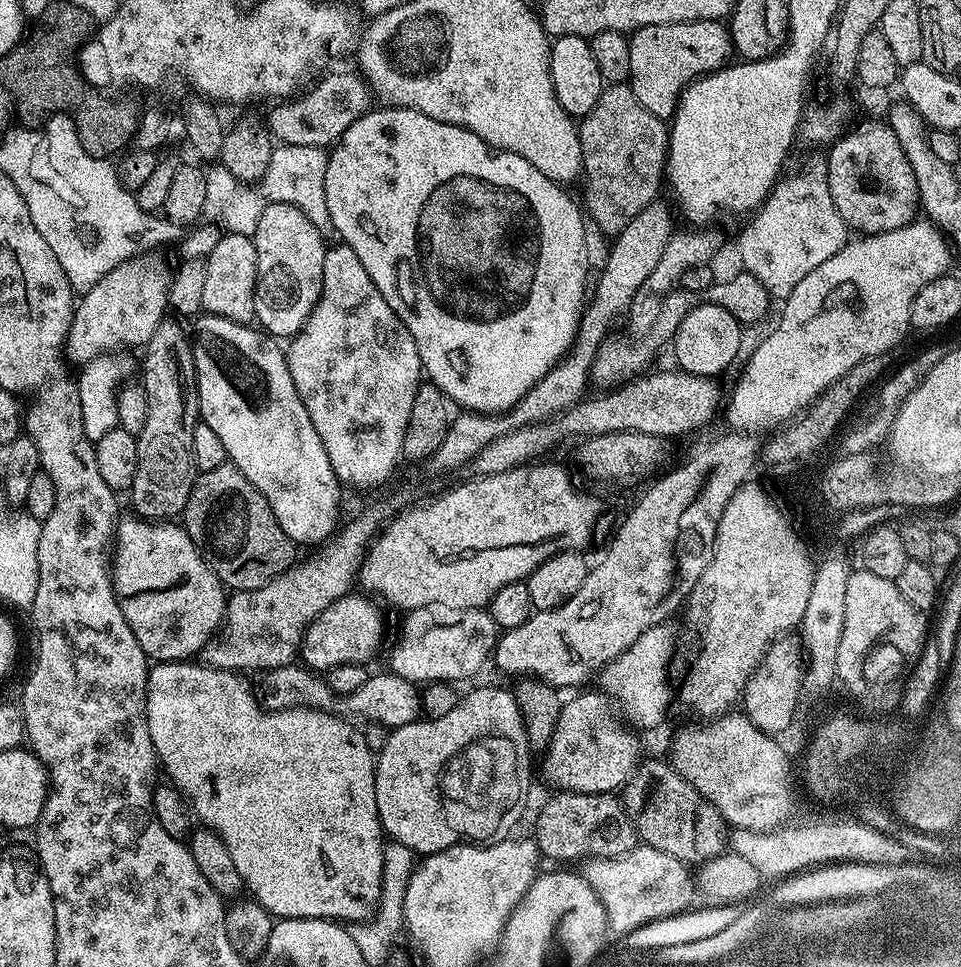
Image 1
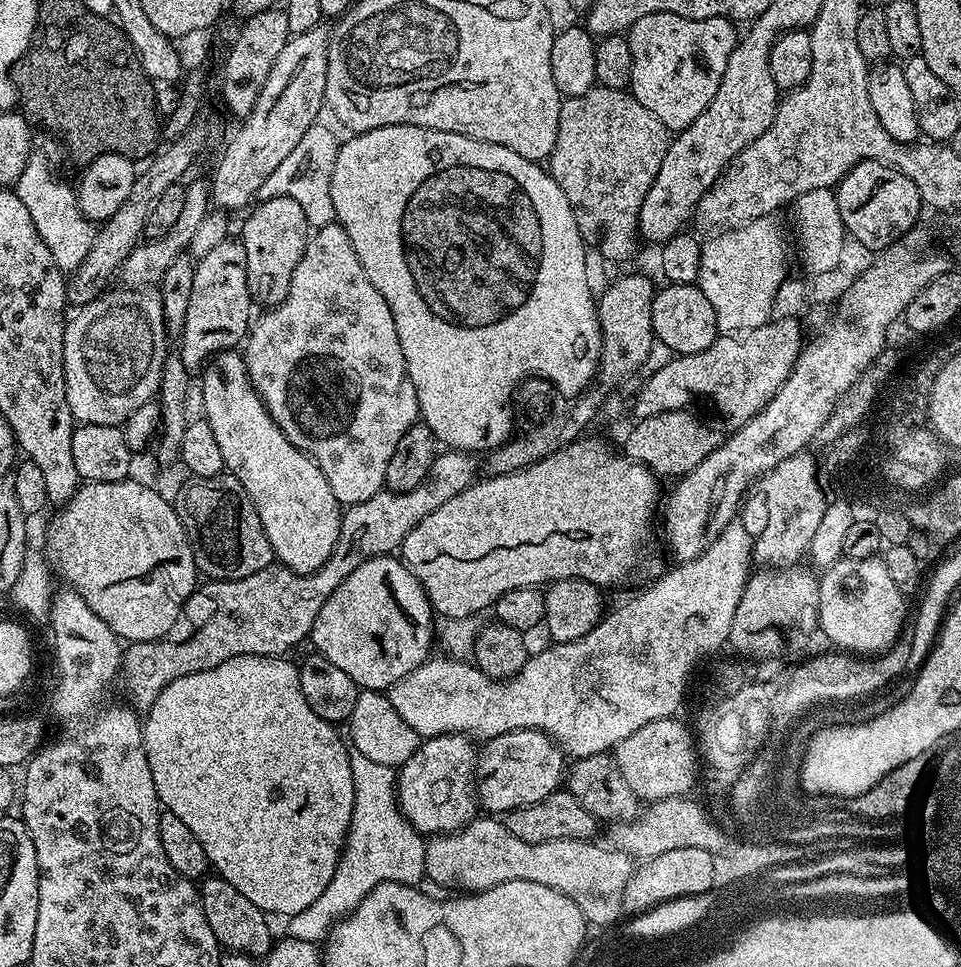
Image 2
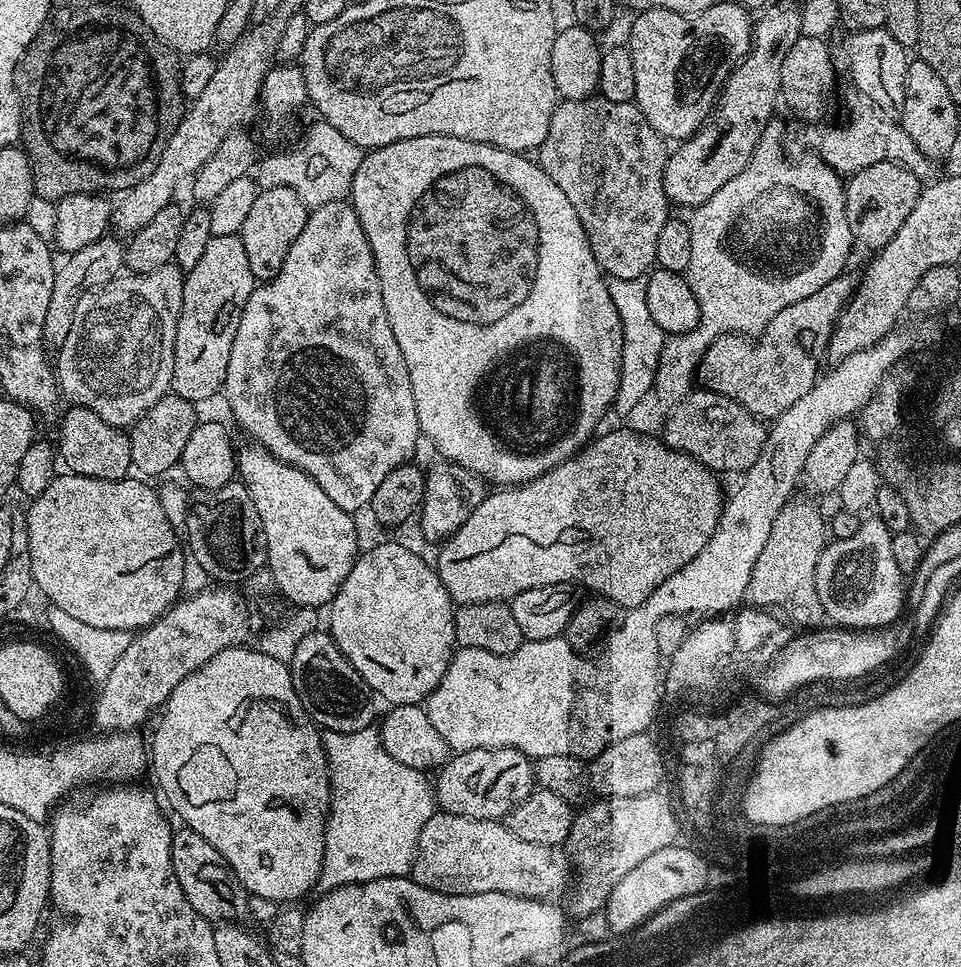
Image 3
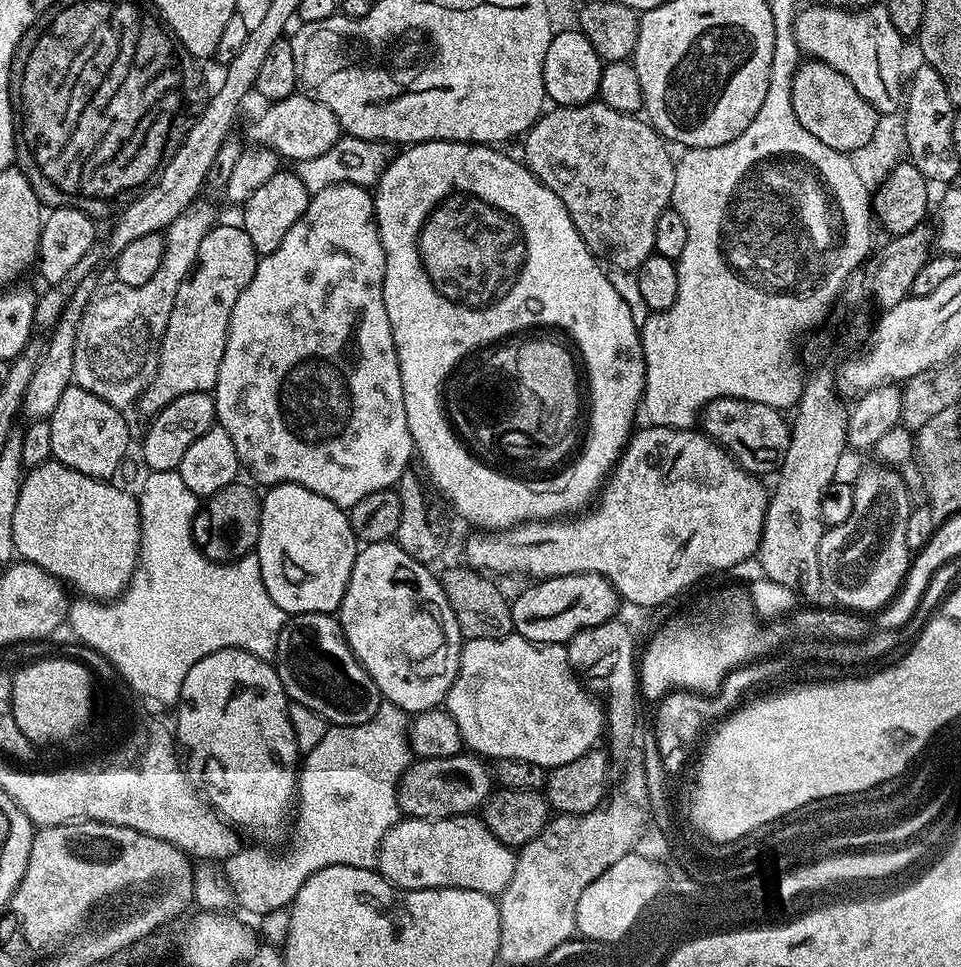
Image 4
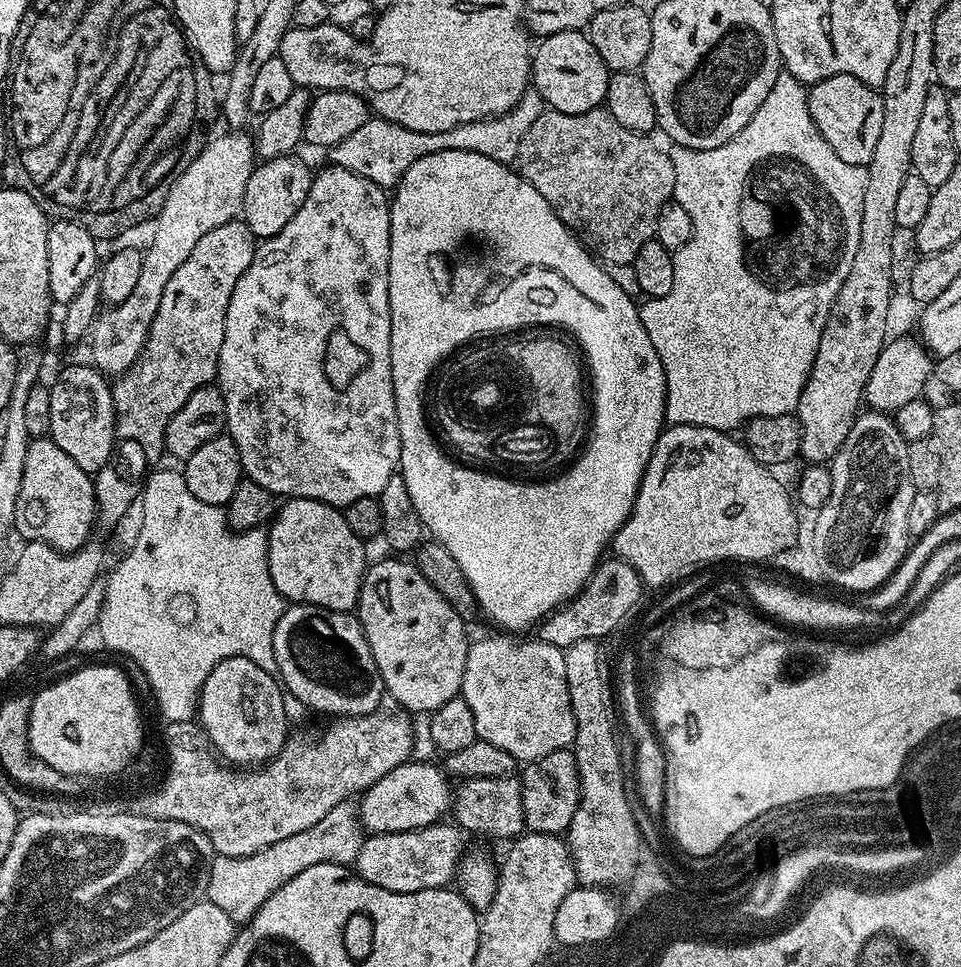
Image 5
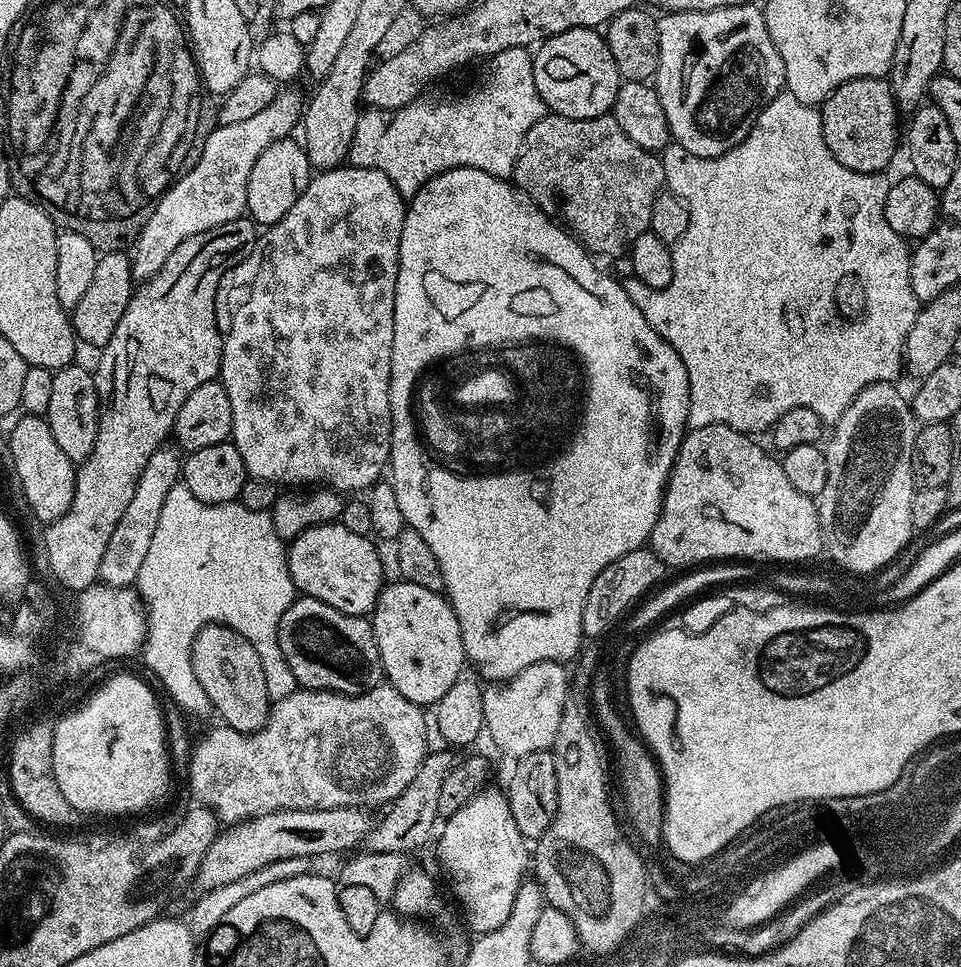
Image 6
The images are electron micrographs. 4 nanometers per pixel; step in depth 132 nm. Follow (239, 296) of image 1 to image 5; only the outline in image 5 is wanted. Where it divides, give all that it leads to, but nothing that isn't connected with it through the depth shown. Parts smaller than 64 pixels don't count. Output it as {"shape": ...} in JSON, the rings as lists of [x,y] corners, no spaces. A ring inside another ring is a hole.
{"shape":[[[240,218],[202,237],[198,246],[190,250],[190,258],[166,282],[162,302],[158,302],[158,314],[154,314],[144,348],[134,366],[115,377],[112,401],[116,411],[116,439],[137,444],[146,459],[156,460],[165,455],[164,435],[170,418],[186,406],[186,398],[194,390],[207,388],[217,379],[230,294],[234,294],[238,278],[246,274],[257,243],[257,237]]]}

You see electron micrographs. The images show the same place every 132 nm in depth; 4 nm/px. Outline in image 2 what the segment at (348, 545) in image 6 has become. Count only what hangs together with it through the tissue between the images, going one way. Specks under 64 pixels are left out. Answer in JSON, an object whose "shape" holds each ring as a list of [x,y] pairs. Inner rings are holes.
{"shape":[[[229,350],[220,352],[219,355],[213,356],[202,370],[204,377],[200,380],[200,400],[204,403],[203,419],[207,420],[210,430],[214,430],[214,439],[218,441],[218,446],[222,449],[222,462],[225,469],[231,475],[238,478],[238,482],[242,482],[242,486],[246,490],[246,494],[254,502],[254,506],[258,510],[258,518],[262,522],[262,526],[266,530],[266,538],[270,542],[275,559],[279,561],[283,567],[290,569],[292,572],[316,572],[327,562],[330,554],[334,550],[334,546],[340,537],[340,517],[342,515],[342,505],[334,498],[334,490],[330,490],[330,482],[326,478],[326,474],[322,474],[322,470],[313,460],[302,450],[298,450],[298,446],[294,446],[290,442],[290,438],[286,438],[286,434],[282,434],[282,430],[274,422],[274,418],[266,410],[264,400],[254,390],[254,386],[250,382],[250,376],[244,365],[244,357],[239,351]]]}

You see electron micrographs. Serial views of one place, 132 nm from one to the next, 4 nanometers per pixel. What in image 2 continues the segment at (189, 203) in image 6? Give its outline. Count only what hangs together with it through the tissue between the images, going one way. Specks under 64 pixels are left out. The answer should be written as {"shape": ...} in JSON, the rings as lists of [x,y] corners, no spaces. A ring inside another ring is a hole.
{"shape":[[[120,286],[117,292],[108,292],[104,290],[93,297],[88,303],[79,305],[76,317],[69,319],[64,326],[64,393],[66,394],[66,402],[70,402],[70,414],[73,421],[80,424],[97,424],[98,426],[117,426],[123,425],[124,421],[130,418],[130,414],[134,414],[134,410],[138,410],[138,406],[153,403],[157,399],[160,383],[163,378],[164,364],[170,357],[168,351],[168,340],[170,333],[163,318],[163,304],[159,291],[155,287],[147,288],[129,288]]]}

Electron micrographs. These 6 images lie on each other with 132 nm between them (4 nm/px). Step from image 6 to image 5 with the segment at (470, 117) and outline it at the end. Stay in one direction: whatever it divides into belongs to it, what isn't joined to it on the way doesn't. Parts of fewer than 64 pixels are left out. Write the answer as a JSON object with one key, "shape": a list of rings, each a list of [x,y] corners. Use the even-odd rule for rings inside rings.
{"shape":[[[529,90],[506,114],[459,124],[454,130],[438,134],[422,134],[406,130],[389,120],[369,118],[362,126],[358,126],[358,130],[354,130],[354,134],[350,134],[350,138],[338,142],[330,149],[330,160],[332,164],[342,166],[354,174],[362,174],[362,178],[370,178],[370,182],[385,190],[395,189],[402,174],[410,170],[414,161],[438,150],[470,150],[474,154],[486,154],[486,158],[494,158],[498,162],[511,165],[516,159],[526,130],[534,126],[536,119],[545,110],[546,102],[540,93]]]}

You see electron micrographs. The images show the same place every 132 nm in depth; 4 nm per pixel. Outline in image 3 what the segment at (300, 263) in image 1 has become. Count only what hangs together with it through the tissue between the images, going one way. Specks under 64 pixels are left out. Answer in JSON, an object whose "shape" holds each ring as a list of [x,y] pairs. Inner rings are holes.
{"shape":[[[287,186],[262,188],[258,198],[254,198],[254,206],[246,222],[242,222],[239,238],[246,246],[246,258],[250,258],[250,274],[258,282],[274,278],[278,270],[282,270],[282,262],[286,254],[290,254],[290,246],[298,234],[302,234],[302,226],[306,226],[309,209]]]}

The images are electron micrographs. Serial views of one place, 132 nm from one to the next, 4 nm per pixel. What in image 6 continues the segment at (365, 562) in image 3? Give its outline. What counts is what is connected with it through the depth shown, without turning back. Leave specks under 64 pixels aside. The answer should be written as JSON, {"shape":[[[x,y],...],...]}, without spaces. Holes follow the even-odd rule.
{"shape":[[[393,580],[393,584],[392,581],[385,583],[380,589],[370,613],[384,676],[387,683],[391,684],[394,690],[398,690],[398,694],[402,694],[402,698],[421,706],[435,706],[442,694],[446,694],[446,690],[450,690],[450,686],[454,686],[454,682],[461,679],[463,672],[460,671],[466,668],[462,630],[458,626],[458,618],[452,605],[441,593],[426,590],[426,586],[414,586],[414,582],[409,580]]]}

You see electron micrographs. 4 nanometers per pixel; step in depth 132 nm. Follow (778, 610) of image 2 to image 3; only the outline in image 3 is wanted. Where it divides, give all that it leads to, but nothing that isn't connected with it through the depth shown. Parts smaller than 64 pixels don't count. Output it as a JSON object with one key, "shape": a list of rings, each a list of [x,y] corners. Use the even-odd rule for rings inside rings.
{"shape":[[[793,498],[774,518],[766,546],[754,562],[746,596],[755,602],[786,602],[786,600],[814,600],[818,558],[826,547],[826,516],[808,500]]]}

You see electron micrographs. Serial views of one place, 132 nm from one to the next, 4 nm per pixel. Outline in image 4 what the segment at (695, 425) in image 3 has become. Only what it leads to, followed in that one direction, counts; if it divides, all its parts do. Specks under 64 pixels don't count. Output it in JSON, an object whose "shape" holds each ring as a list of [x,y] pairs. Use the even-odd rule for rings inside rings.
{"shape":[[[718,398],[711,400],[704,407],[702,413],[702,431],[704,435],[712,437],[720,447],[728,451],[728,455],[736,461],[740,467],[753,474],[765,474],[764,472],[775,473],[781,462],[786,458],[786,450],[790,450],[790,438],[792,429],[789,421],[784,420],[785,413],[779,408],[762,406],[762,402],[750,402],[738,398]]]}

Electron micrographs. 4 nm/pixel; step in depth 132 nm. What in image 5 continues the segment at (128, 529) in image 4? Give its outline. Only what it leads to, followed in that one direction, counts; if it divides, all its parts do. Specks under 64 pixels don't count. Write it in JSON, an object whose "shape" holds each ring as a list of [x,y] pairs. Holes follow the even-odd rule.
{"shape":[[[36,438],[26,450],[26,470],[22,470],[22,494],[16,507],[15,531],[20,531],[25,541],[48,544],[60,552],[77,552],[82,545],[89,543],[92,523],[97,523],[96,486],[93,477],[66,450],[58,447],[51,438]]]}

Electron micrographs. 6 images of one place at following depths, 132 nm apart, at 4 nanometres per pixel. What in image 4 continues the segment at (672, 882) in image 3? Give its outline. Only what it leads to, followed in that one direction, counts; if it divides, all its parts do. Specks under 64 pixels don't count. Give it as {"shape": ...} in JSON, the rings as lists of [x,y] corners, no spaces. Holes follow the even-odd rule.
{"shape":[[[630,851],[610,870],[598,874],[586,890],[582,890],[582,898],[578,898],[576,911],[576,932],[585,941],[596,941],[603,946],[615,945],[623,941],[628,931],[636,924],[636,919],[644,912],[644,907],[664,888],[664,872],[661,865],[652,857],[642,858],[638,853]]]}

